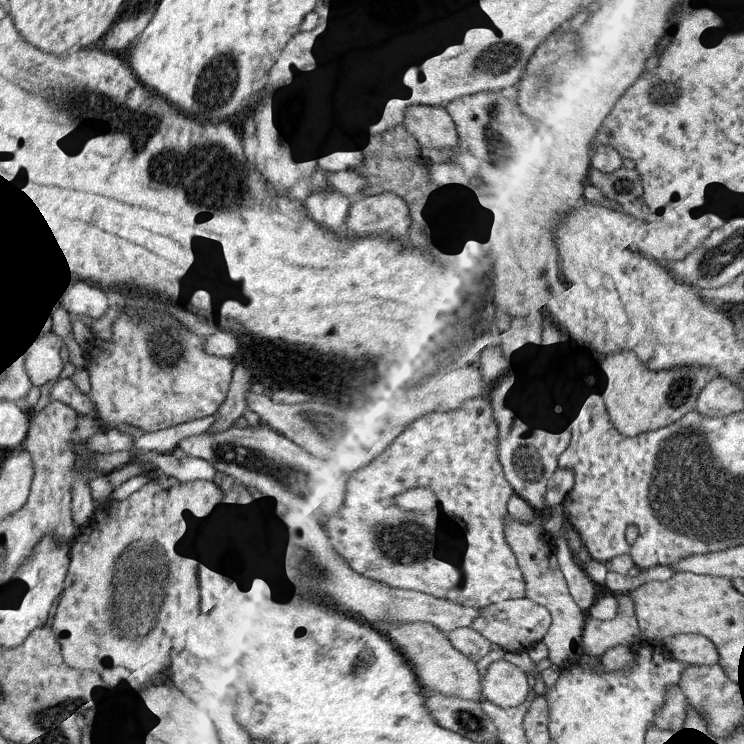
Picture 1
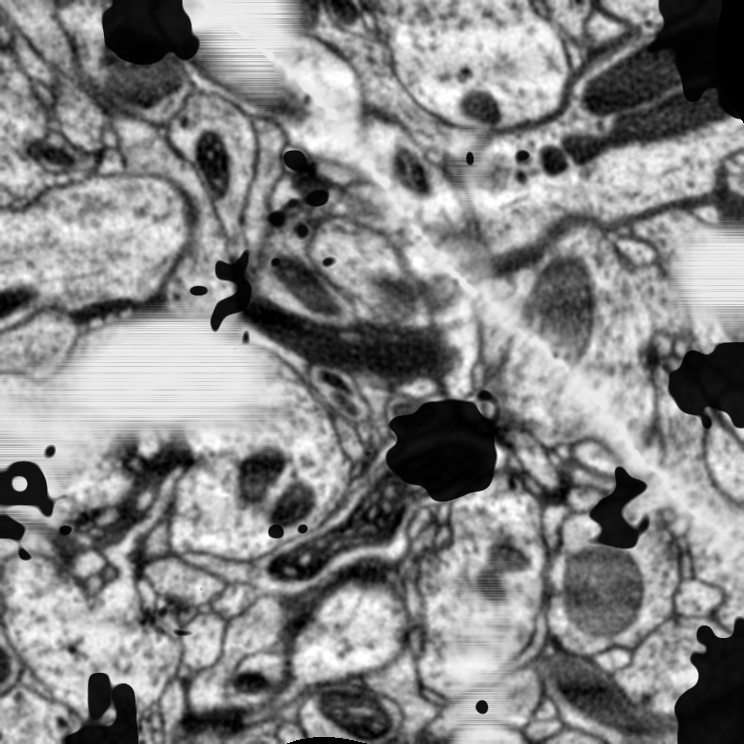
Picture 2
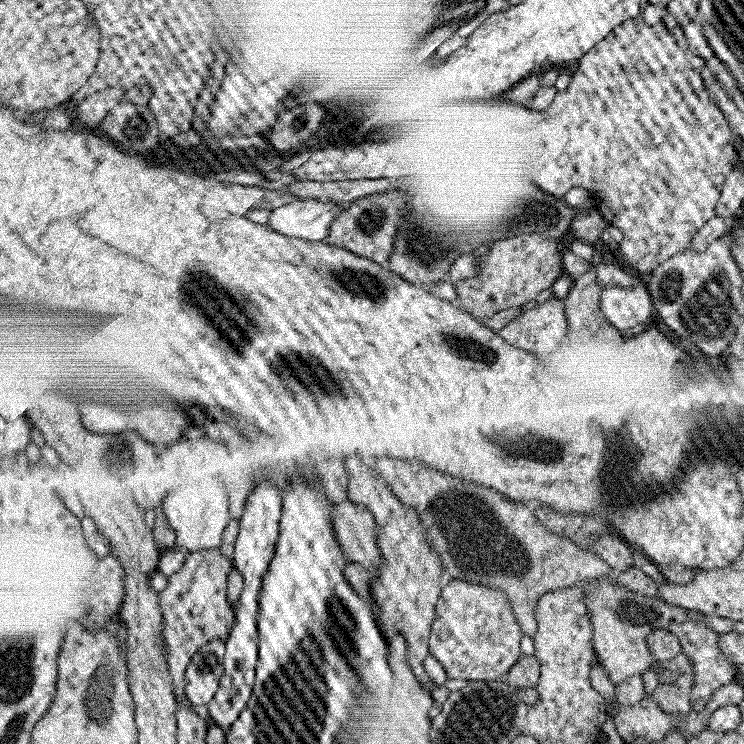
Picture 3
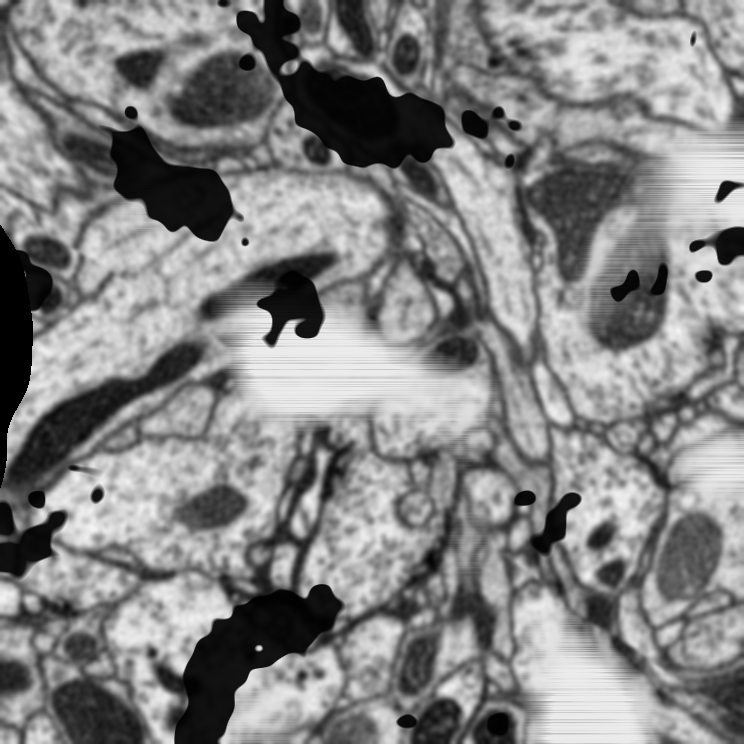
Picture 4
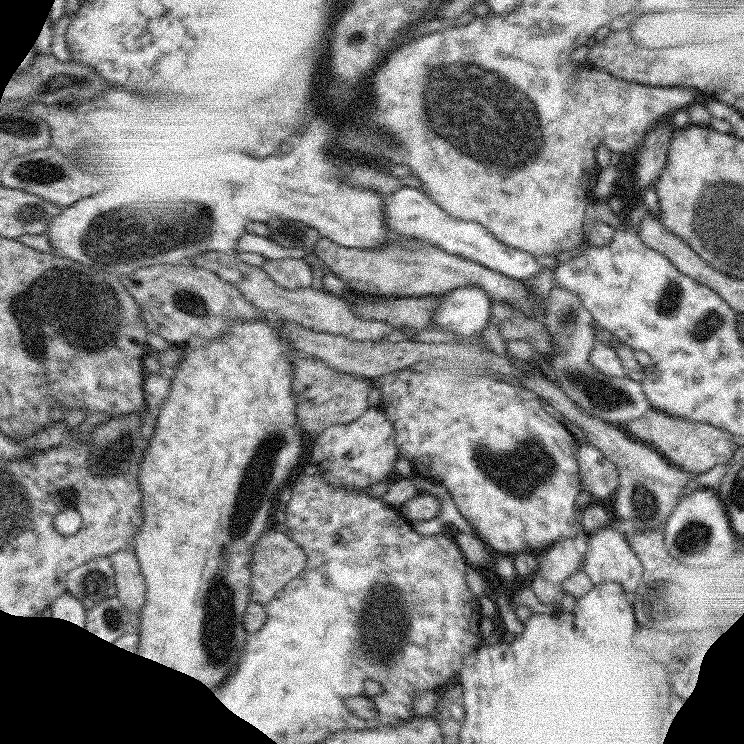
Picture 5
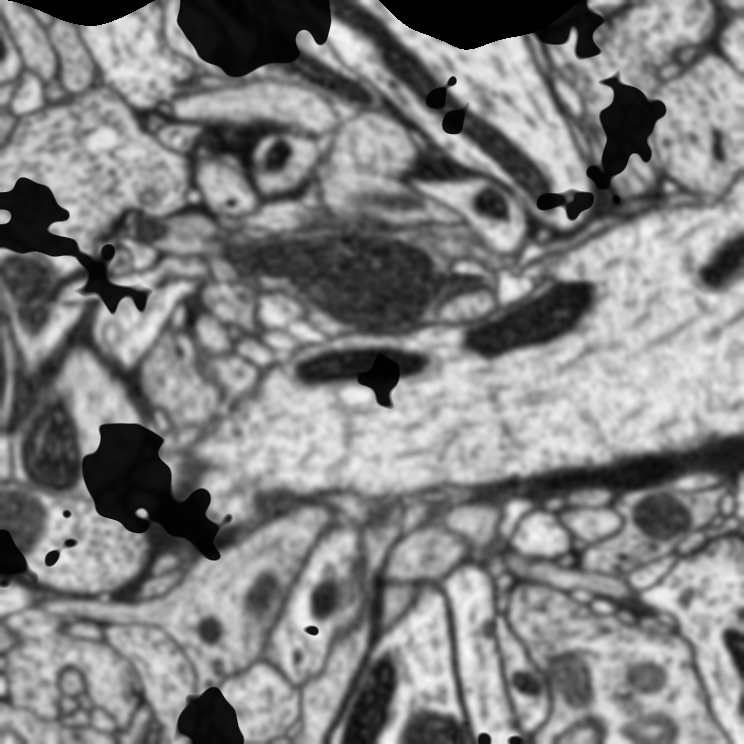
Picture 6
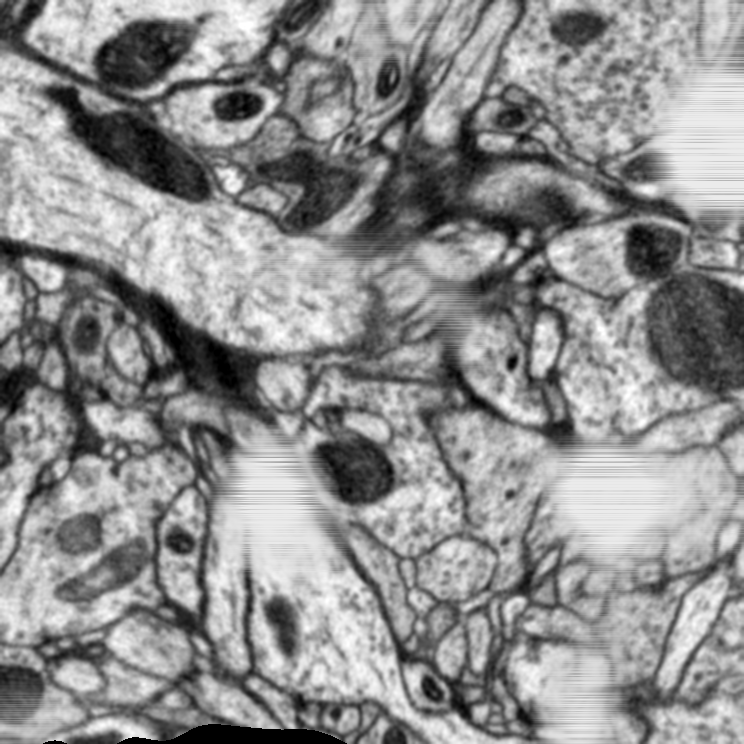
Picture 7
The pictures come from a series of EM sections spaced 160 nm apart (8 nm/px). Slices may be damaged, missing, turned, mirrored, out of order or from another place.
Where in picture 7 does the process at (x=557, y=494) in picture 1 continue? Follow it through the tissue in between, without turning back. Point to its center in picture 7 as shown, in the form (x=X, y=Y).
(x=547, y=342)

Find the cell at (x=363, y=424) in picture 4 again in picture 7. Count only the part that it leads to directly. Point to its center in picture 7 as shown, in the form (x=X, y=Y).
(x=403, y=497)

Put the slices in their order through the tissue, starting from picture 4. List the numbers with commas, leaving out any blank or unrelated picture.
4, 5, 2, 1, 7, 6, 3

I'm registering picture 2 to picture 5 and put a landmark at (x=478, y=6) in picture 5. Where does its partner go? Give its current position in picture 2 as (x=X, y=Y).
(x=636, y=232)

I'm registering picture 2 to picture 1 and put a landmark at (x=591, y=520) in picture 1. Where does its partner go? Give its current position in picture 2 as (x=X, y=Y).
(x=83, y=465)

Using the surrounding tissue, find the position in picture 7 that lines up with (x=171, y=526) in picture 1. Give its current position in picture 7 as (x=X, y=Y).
(x=107, y=504)

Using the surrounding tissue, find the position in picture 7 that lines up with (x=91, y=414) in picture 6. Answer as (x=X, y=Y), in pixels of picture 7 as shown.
(x=603, y=236)

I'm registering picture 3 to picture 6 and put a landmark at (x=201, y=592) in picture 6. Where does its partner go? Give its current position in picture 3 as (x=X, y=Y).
(x=534, y=530)

